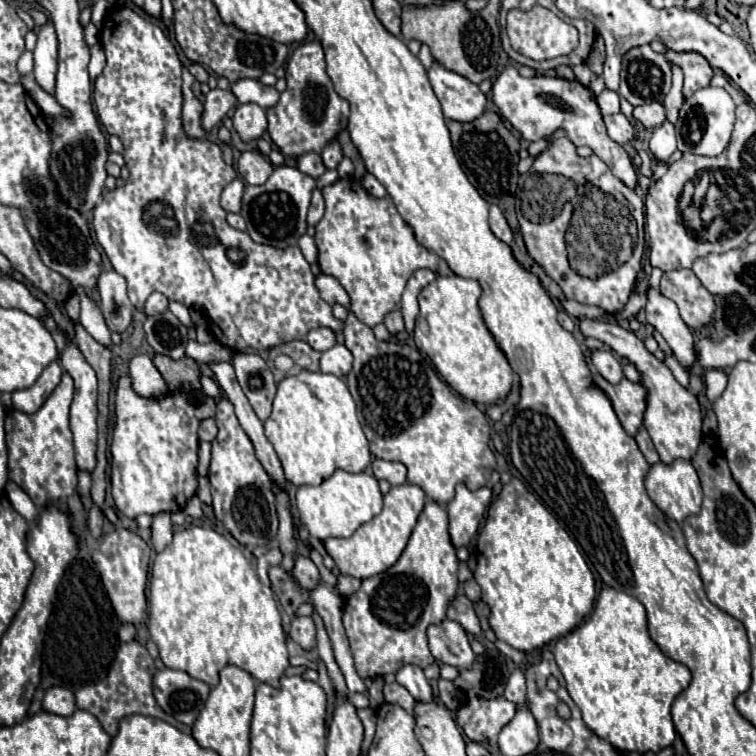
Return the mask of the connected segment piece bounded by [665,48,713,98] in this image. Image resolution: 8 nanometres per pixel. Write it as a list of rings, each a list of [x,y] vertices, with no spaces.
[[[665,50],[665,58],[683,70],[683,96],[689,98],[699,88],[705,88],[713,78],[713,68],[699,52]]]

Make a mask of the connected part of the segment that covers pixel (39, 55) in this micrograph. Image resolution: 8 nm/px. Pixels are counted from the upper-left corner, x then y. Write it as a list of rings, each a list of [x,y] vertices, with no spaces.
[[[53,24],[39,28],[37,32],[37,46],[33,50],[35,56],[35,68],[33,78],[35,82],[55,96],[55,74],[57,74],[57,34]]]

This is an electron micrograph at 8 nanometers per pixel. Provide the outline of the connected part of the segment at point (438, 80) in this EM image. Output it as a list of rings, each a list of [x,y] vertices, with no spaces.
[[[435,62],[429,70],[429,82],[441,102],[445,118],[457,122],[473,122],[485,112],[485,94],[477,84],[469,82],[457,72],[451,72]]]

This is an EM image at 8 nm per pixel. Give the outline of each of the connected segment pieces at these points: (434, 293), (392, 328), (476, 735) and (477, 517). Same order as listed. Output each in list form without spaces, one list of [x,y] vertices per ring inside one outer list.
[[[437,276],[419,294],[419,316],[415,324],[415,344],[427,354],[441,378],[463,398],[489,406],[505,400],[515,382],[515,374],[483,324],[477,300],[481,286],[477,280],[461,276]]]
[[[397,310],[397,312],[389,312],[387,316],[385,316],[385,322],[383,322],[385,326],[387,326],[387,330],[391,332],[391,334],[395,334],[395,332],[401,332],[403,330],[403,314]]]
[[[471,698],[455,712],[455,722],[463,728],[465,736],[473,742],[485,742],[495,738],[501,728],[515,716],[517,706],[507,698]]]
[[[459,484],[455,488],[455,498],[447,504],[449,514],[449,536],[455,548],[467,546],[477,534],[479,524],[491,504],[491,490],[487,486],[479,490],[469,490]]]

